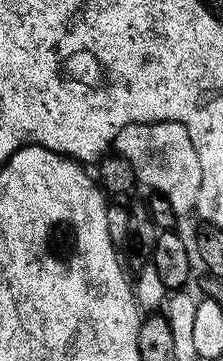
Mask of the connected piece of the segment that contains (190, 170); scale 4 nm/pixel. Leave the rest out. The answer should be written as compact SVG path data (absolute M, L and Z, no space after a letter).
M156 120L152 124L128 124L116 135L114 141L115 155L120 156L134 170L137 181L144 184L153 193L159 194L170 202L177 217L184 218L187 212L197 211L199 186L202 184L202 166L186 134L186 126L178 122Z

